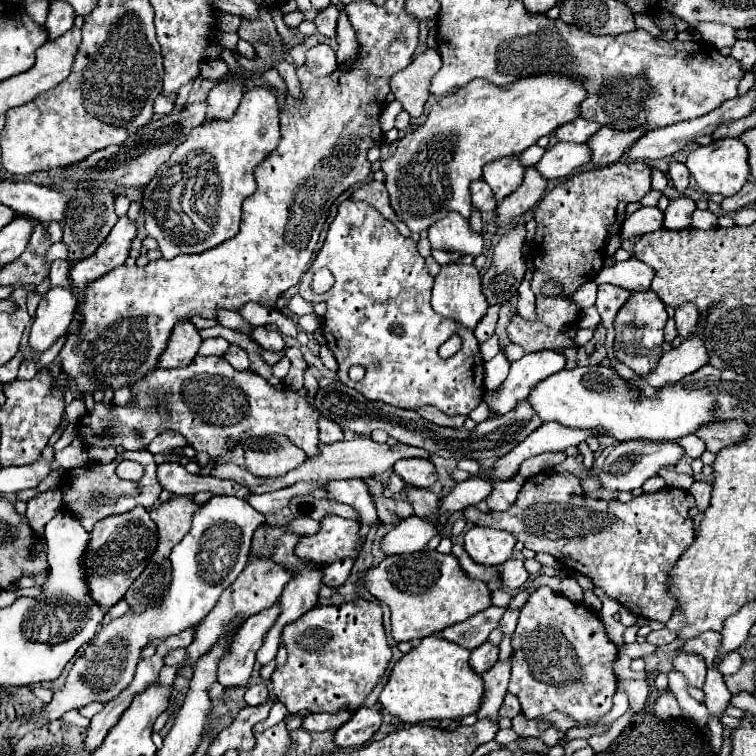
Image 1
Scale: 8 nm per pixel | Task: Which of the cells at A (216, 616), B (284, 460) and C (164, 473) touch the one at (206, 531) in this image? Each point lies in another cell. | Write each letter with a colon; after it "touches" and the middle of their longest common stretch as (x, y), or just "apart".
A: touches (222, 593)
B: apart
C: touches (230, 495)

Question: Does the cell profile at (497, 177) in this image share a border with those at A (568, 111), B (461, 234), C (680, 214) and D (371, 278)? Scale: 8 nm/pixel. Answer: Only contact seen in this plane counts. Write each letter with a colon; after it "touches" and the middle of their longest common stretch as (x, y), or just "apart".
A: touches (496, 160)
B: apart
C: apart
D: apart

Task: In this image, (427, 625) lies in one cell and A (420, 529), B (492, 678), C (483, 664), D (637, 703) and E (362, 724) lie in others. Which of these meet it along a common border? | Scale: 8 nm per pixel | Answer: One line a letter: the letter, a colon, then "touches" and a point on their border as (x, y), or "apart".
A: touches (406, 552)
B: apart
C: apart
D: apart
E: apart

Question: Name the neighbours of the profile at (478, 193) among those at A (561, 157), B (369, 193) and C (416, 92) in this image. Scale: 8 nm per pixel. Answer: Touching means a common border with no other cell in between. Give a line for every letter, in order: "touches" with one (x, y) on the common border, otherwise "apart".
A: apart
B: apart
C: apart

